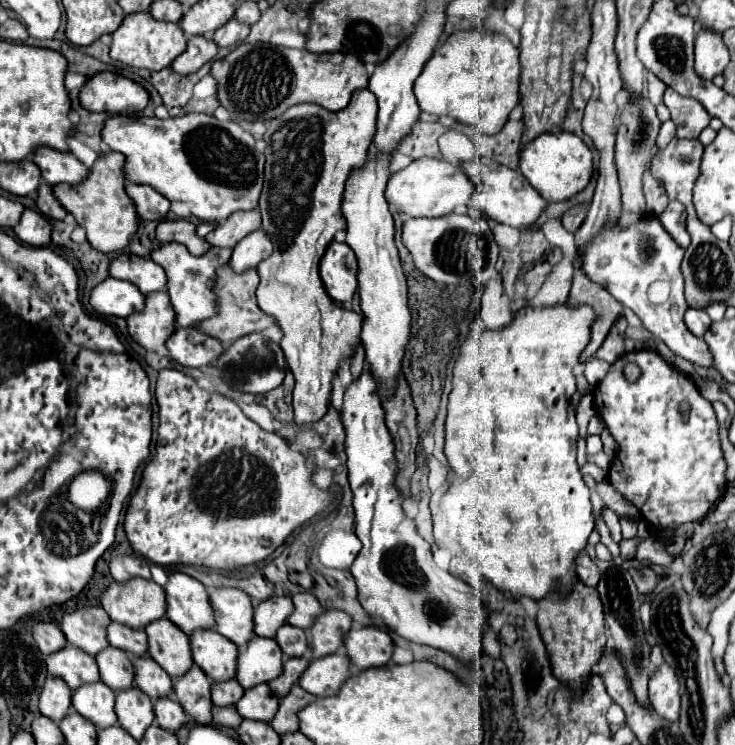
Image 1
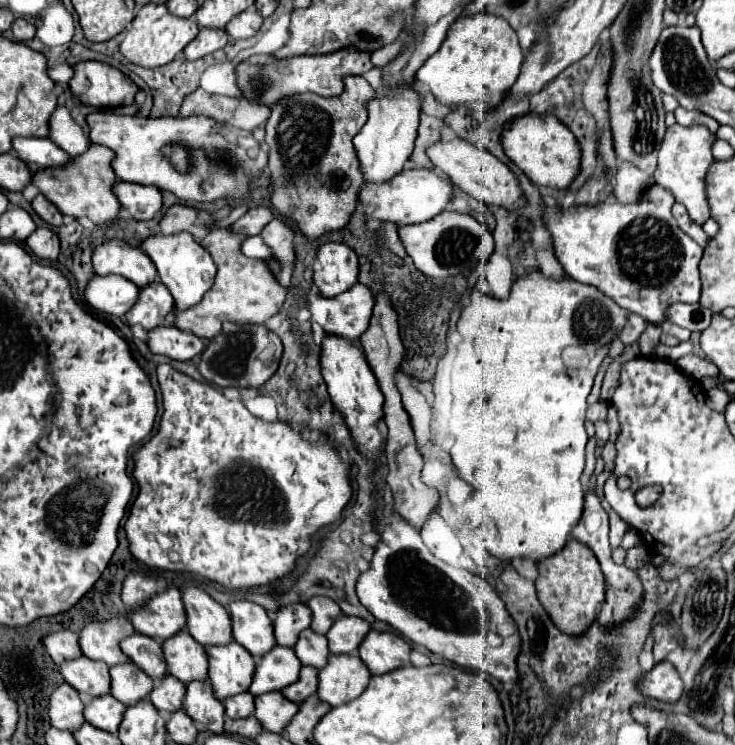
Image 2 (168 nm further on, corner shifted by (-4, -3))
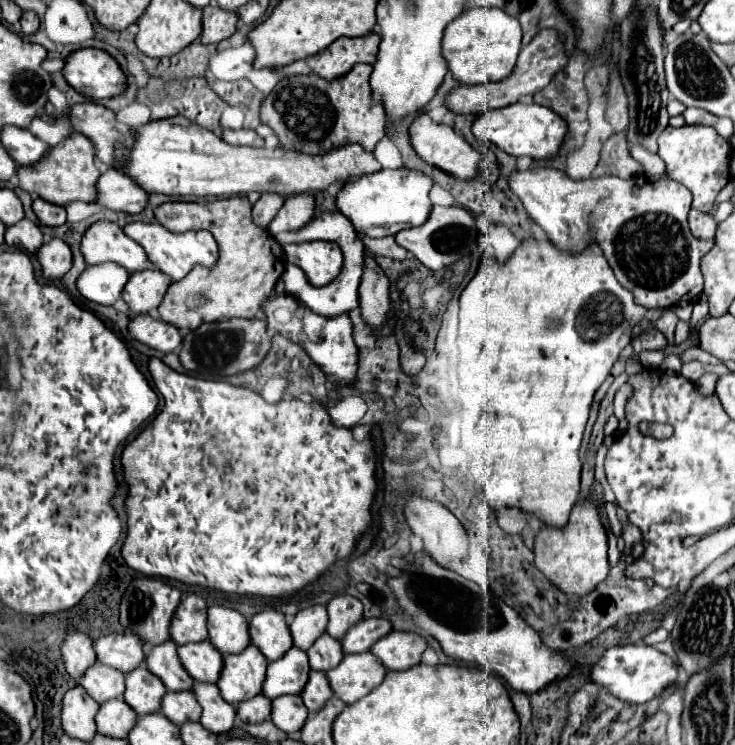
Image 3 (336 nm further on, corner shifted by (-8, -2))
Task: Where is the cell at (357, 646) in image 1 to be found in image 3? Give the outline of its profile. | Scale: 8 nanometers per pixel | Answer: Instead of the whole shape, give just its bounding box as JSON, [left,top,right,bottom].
[370,631,426,671]

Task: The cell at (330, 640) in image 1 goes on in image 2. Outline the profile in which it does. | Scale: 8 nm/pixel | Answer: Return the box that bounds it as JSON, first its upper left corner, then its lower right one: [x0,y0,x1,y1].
[326,616,370,654]

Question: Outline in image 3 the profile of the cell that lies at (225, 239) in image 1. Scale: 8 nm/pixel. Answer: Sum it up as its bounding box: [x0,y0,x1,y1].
[252,193,284,229]

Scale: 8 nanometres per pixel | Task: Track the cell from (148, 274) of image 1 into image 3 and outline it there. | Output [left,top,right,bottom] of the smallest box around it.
[82,221,152,273]

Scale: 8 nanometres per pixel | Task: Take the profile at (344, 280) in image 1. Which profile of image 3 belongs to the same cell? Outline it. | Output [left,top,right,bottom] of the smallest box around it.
[282,241,344,287]

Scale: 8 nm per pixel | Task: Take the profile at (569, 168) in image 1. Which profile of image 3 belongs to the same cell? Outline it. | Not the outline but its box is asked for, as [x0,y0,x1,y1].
[472,103,568,161]

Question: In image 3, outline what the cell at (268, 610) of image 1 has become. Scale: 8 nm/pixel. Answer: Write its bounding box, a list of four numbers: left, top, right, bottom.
[290,605,328,651]

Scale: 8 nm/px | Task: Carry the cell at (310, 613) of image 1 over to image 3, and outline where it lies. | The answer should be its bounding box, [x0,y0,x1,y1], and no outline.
[326,595,362,639]

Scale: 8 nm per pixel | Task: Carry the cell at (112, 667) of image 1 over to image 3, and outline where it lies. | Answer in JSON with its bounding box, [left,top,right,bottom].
[124,667,164,713]

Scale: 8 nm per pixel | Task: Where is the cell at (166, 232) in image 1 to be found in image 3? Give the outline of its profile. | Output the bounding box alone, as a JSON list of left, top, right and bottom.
[154,195,284,331]

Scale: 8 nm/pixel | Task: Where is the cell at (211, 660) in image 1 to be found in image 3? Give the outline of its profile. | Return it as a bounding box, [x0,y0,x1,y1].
[218,645,268,705]

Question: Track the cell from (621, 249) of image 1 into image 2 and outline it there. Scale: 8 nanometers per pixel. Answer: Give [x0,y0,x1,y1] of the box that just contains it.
[542,184,702,324]

